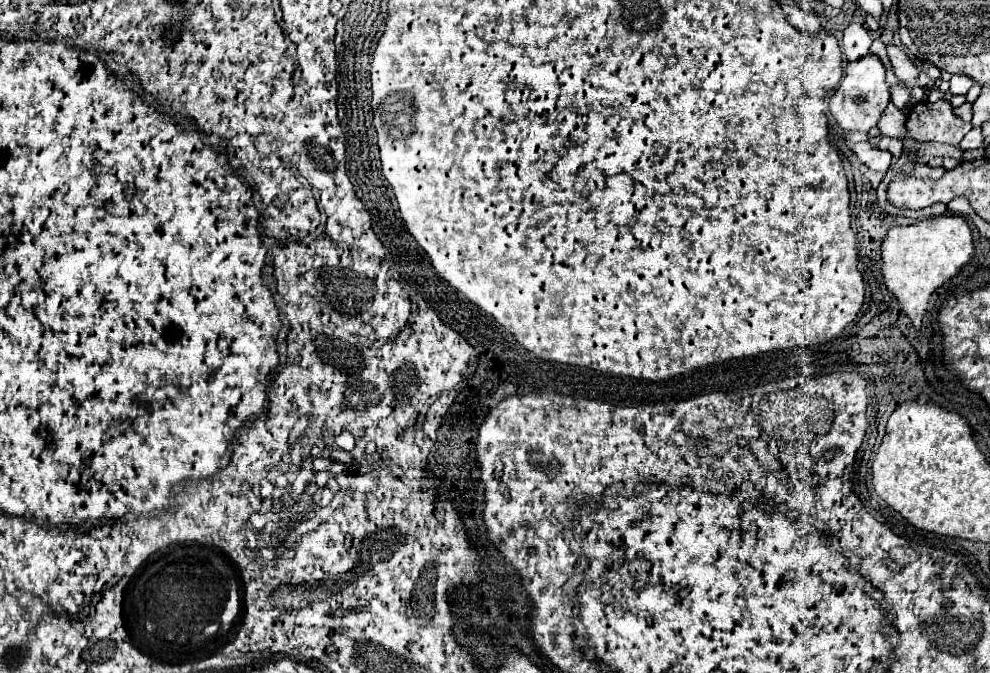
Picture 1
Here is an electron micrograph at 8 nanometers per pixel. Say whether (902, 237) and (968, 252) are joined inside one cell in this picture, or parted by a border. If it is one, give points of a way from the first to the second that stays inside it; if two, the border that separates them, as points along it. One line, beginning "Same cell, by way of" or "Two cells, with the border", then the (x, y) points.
Same cell, by way of (916, 251)

